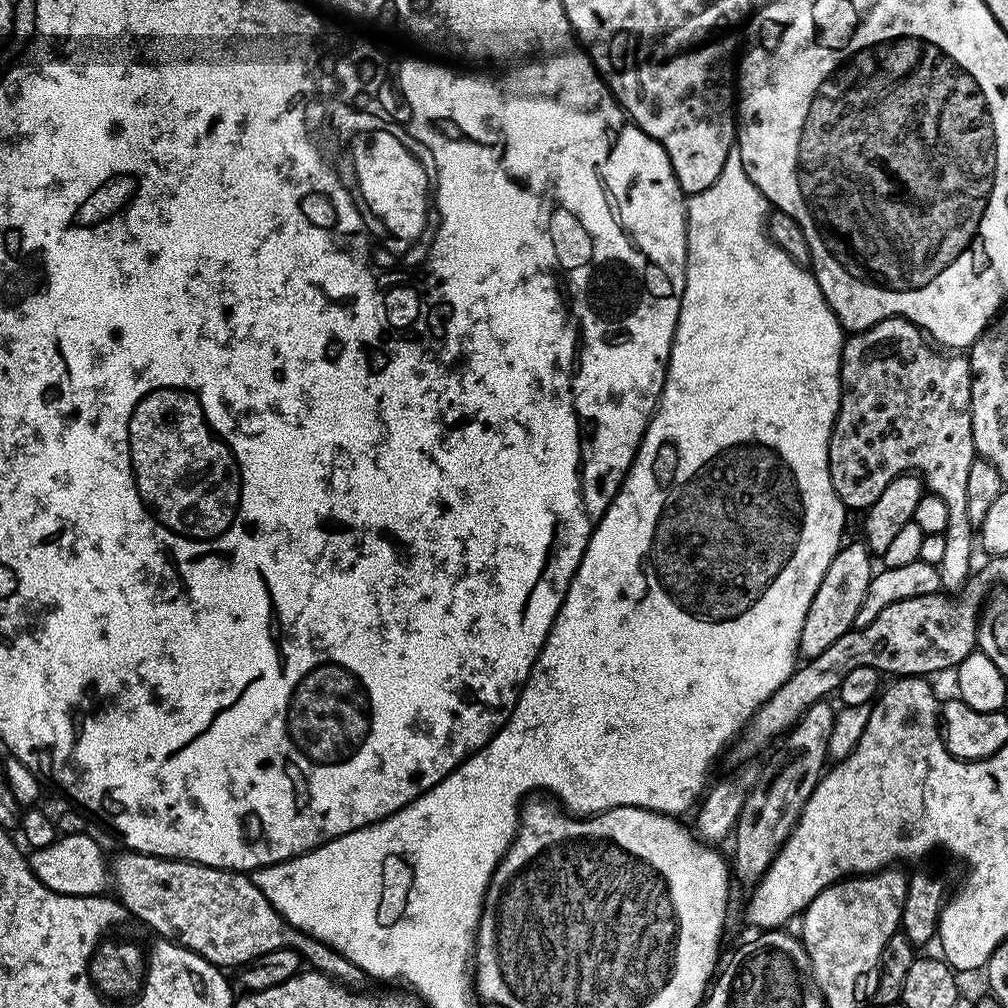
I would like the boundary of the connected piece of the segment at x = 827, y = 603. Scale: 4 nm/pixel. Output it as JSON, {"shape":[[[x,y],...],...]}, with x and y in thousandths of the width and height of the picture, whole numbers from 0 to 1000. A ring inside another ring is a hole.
{"shape":[[[856,538],[850,540],[838,539],[833,547],[827,550],[823,562],[819,562],[819,569],[815,569],[815,577],[804,597],[804,605],[800,605],[800,617],[796,617],[796,629],[794,630],[793,650],[799,656],[812,653],[815,645],[820,645],[826,637],[831,637],[835,629],[839,629],[848,620],[851,613],[851,605],[855,605],[855,593],[859,593],[859,585],[863,581],[867,570],[865,563],[866,549],[861,547],[861,541]]]}

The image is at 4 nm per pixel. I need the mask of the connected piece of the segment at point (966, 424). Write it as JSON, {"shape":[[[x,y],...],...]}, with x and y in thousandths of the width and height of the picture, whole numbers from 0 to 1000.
{"shape":[[[884,313],[867,323],[863,323],[857,329],[846,329],[838,336],[837,346],[833,352],[833,409],[829,413],[829,418],[825,424],[825,434],[821,439],[823,478],[829,489],[833,491],[833,497],[837,499],[838,505],[853,504],[852,506],[860,506],[864,500],[871,498],[875,486],[879,486],[879,482],[883,482],[883,478],[887,478],[887,474],[898,470],[912,470],[916,475],[918,485],[931,490],[931,494],[935,494],[938,498],[938,504],[941,507],[941,517],[937,527],[938,549],[935,550],[935,558],[931,563],[934,584],[942,589],[953,585],[957,576],[964,569],[962,563],[964,562],[964,548],[968,546],[968,528],[958,511],[958,477],[962,471],[962,462],[969,454],[966,431],[964,430],[964,363],[959,352],[941,351],[939,348],[930,347],[923,340],[922,334],[908,321],[898,317],[896,313]]]}

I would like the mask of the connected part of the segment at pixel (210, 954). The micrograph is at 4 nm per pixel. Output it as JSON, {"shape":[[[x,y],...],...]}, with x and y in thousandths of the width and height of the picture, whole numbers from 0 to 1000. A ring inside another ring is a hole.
{"shape":[[[130,842],[119,845],[109,855],[114,888],[123,902],[134,912],[136,909],[145,920],[152,921],[156,930],[195,944],[219,962],[237,961],[260,946],[268,946],[268,942],[293,940],[311,964],[326,968],[350,982],[360,981],[364,977],[361,975],[366,975],[366,968],[335,946],[335,942],[288,920],[245,866],[204,860],[186,853],[167,853]]]}

